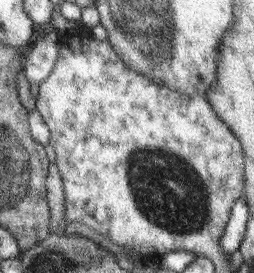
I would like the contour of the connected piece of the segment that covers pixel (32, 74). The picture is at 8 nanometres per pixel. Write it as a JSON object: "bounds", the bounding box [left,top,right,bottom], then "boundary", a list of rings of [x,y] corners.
{"bounds":[22,31,60,85],"boundary":[[[57,31],[44,35],[32,47],[25,50],[28,64],[22,69],[31,85],[40,85],[50,76],[60,52],[59,37]]]}

